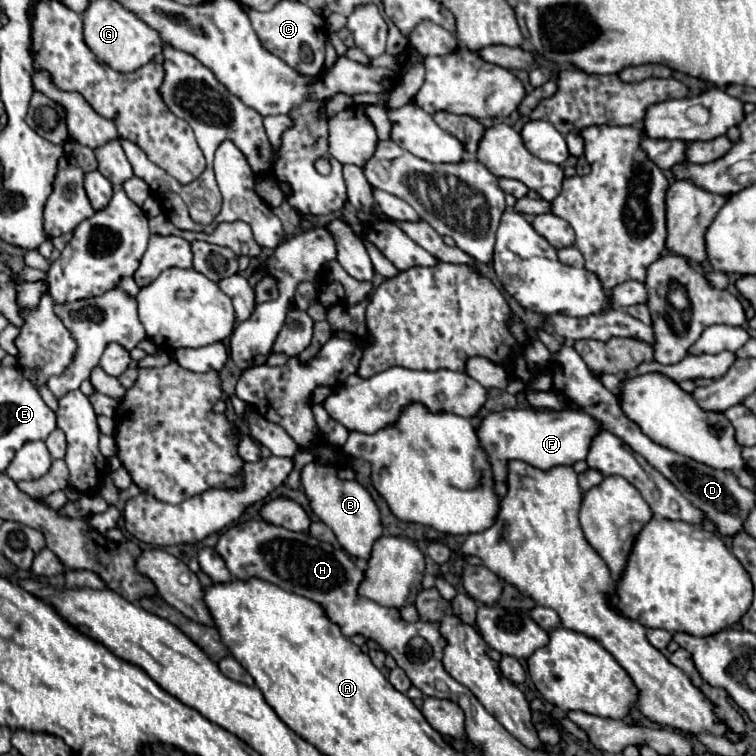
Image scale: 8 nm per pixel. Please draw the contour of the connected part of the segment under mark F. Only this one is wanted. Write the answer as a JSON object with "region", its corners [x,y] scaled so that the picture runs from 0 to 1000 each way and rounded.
{"region":[[[663,542],[649,545],[639,553],[636,563],[631,566],[631,579],[636,593],[642,595],[652,635],[655,635],[655,653],[668,653],[668,635],[671,635],[671,608],[692,608],[713,622],[729,622],[734,616],[755,616],[763,608],[776,606],[776,593],[782,587],[782,577],[795,566],[790,556],[776,550],[771,542]]]}

